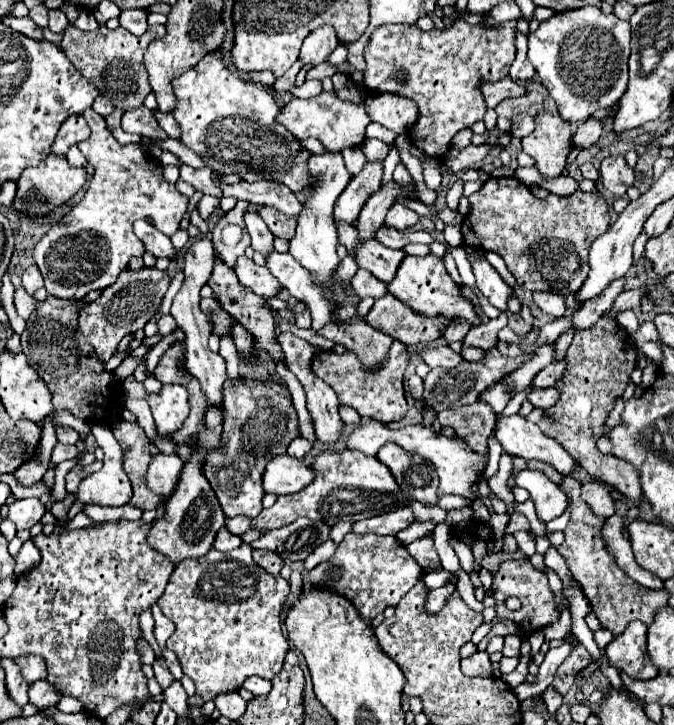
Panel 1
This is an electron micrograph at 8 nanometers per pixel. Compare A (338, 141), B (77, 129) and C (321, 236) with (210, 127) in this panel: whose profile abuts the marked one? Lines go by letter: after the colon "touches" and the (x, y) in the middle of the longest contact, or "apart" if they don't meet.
A: touches (285, 127)
B: apart
C: touches (308, 171)

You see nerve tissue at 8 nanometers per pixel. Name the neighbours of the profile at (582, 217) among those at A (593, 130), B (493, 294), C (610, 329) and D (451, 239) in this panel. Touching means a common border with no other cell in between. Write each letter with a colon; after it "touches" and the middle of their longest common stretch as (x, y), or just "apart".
A: apart
B: touches (469, 246)
C: apart
D: touches (462, 235)

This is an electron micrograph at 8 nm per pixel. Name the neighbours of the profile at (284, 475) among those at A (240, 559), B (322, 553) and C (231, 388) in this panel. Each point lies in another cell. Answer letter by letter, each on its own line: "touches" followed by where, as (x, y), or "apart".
A: apart
B: apart
C: touches (265, 468)

